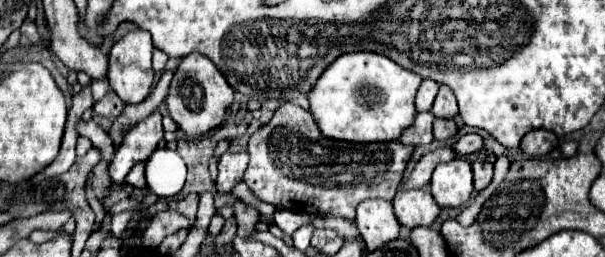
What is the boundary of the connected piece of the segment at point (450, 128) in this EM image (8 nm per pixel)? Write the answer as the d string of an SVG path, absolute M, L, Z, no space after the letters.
M435 119L433 123L433 135L437 141L445 141L449 137L453 137L457 133L457 123L451 119L451 121L441 121L441 119Z

